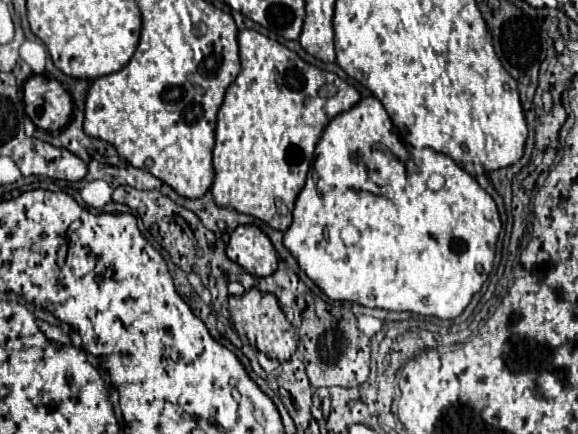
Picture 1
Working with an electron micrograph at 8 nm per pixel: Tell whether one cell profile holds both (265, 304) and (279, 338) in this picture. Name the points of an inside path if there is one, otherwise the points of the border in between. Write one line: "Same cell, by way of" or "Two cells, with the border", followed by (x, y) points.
Same cell, by way of (278, 324)

